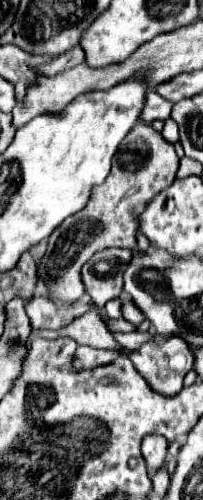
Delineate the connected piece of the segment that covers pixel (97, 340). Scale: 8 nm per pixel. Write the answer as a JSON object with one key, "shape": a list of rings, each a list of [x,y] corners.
{"shape":[[[92,306],[92,310],[84,316],[74,318],[68,326],[58,330],[37,330],[33,331],[26,344],[28,352],[30,351],[30,343],[34,338],[41,337],[53,340],[58,337],[70,337],[76,340],[78,344],[86,344],[92,348],[104,348],[104,350],[120,350],[122,346],[116,344],[116,340],[112,338],[110,330],[106,328],[106,324],[100,320],[98,316],[98,306]]]}

